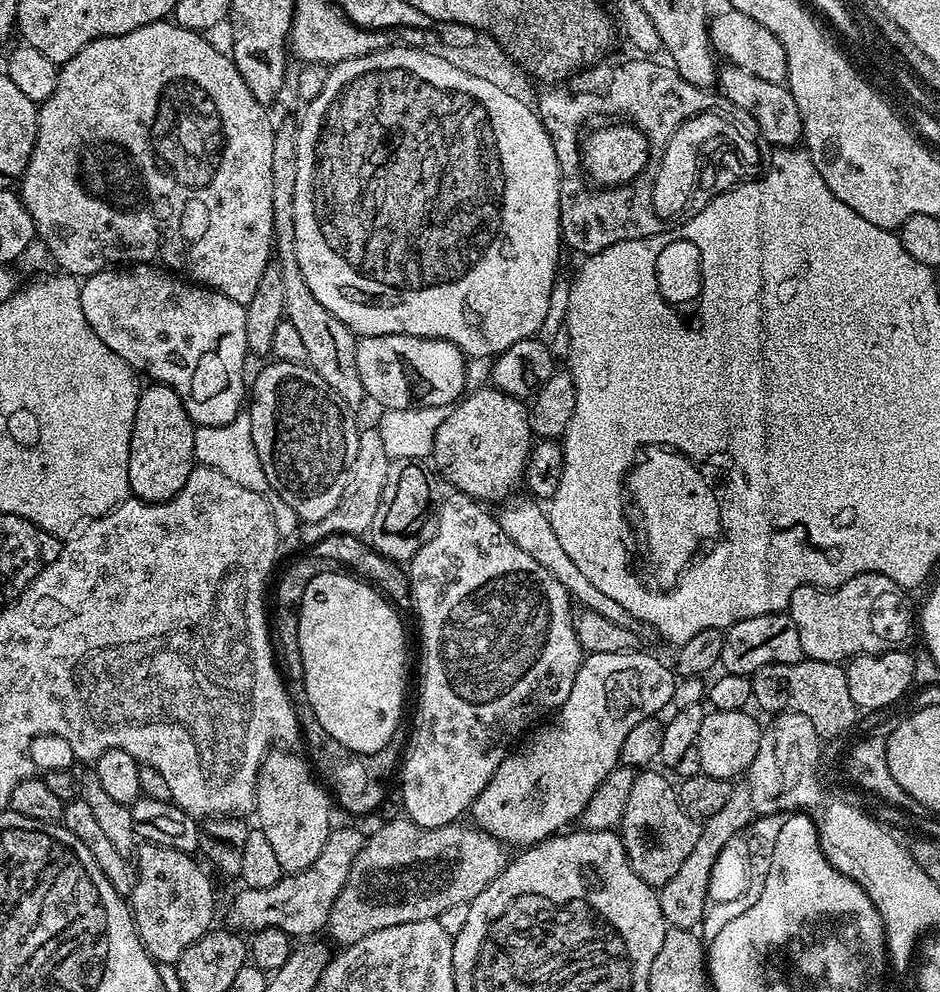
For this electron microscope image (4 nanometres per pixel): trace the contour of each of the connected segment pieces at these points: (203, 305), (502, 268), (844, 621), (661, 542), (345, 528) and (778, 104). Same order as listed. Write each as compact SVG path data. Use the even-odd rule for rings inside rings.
M155 264L113 266L85 276L80 286L80 297L82 314L86 314L90 330L94 330L94 334L98 334L98 338L102 338L102 342L106 342L106 346L110 346L110 350L114 350L114 354L122 357L137 373L145 372L149 381L173 388L178 398L182 398L193 425L222 426L242 411L246 400L244 359L250 356L246 342L245 305L211 288L185 282Z
M385 46L377 52L371 52L358 58L343 60L341 64L333 64L328 69L326 86L322 86L322 94L318 98L307 101L304 117L298 120L296 130L296 153L298 154L298 179L294 182L294 238L298 250L298 266L302 266L302 278L306 278L306 286L310 286L310 294L334 314L357 337L385 336L386 334L406 334L407 336L421 336L427 340L445 340L454 346L458 346L465 357L491 356L493 358L506 351L514 342L519 340L531 340L537 335L546 318L546 309L550 306L550 290L556 285L558 273L556 267L560 264L560 248L562 249L562 233L560 230L560 171L558 170L558 158L554 154L554 146L551 145L551 136L544 128L542 120L537 116L537 109L533 105L518 102L498 90L493 83L485 79L476 78L465 71L450 66L445 59L440 58L436 51L424 51L418 48L397 46L391 48Z
M863 572L837 588L815 588L812 584L798 586L790 598L787 613L791 616L794 626L798 626L798 638L802 638L802 650L809 660L822 662L847 662L853 656L876 656L880 652L891 652L899 649L900 644L912 632L914 612L912 616L912 600L909 593L898 582L886 578L877 572Z
M654 446L647 449L632 466L626 478L626 492L646 523L645 553L656 558L660 584L670 586L695 559L698 548L721 533L721 514L715 487L688 457L666 446Z
M372 426L366 429L363 427L359 431L359 450L351 466L349 478L342 486L342 498L339 499L338 506L318 522L305 523L301 527L300 537L302 536L308 546L314 546L322 538L336 532L365 535L371 529L374 516L378 512L378 502L381 501L382 488L385 485L390 464L391 459L382 445L379 427Z
M725 63L718 72L718 88L727 103L729 100L734 107L741 108L760 127L761 134L772 146L790 148L801 143L804 123L800 117L798 102L794 102L792 92L784 84L766 82L766 78L750 74L750 70L742 70L738 66Z

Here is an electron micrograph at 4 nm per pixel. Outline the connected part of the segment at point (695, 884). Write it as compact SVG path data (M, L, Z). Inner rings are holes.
M733 783L730 798L723 804L722 810L718 810L714 818L703 821L698 842L694 845L694 850L690 850L686 862L682 862L678 874L674 874L674 878L670 878L670 882L666 882L658 890L662 914L671 927L699 929L706 906L706 890L710 886L710 870L714 870L714 862L718 854L722 854L722 846L726 846L726 842L730 842L730 838L737 836L752 823L753 819L754 813L747 783Z

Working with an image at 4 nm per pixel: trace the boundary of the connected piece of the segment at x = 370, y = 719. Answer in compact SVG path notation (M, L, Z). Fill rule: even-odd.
M340 570L318 574L318 578L314 578L310 582L310 586L306 586L306 594L302 594L300 613L298 614L298 646L302 658L306 698L314 709L314 715L318 718L318 722L322 722L322 727L326 729L326 734L330 734L330 738L334 738L335 742L348 747L352 752L372 755L376 751L382 750L386 746L386 742L390 742L395 728L402 722L403 716L400 715L404 712L404 679L408 676L408 640L404 637L404 624L400 621L399 615L401 616L401 613L389 604L373 585Z

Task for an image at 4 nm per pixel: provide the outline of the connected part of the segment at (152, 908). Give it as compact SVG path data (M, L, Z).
M147 842L135 849L135 880L130 897L132 919L136 922L142 946L157 965L175 965L176 960L182 958L182 950L198 942L198 938L213 927L216 892L212 889L211 878L204 873L205 865L196 858L182 850Z

